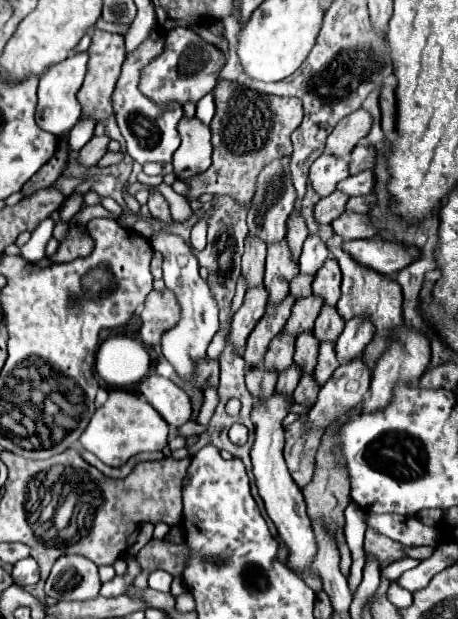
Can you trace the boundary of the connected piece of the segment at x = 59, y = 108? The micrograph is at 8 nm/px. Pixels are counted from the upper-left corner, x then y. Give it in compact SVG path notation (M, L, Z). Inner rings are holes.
M74 52L64 62L52 66L42 78L38 86L38 124L42 130L60 136L72 130L72 126L80 118L80 106L76 102L76 92L80 90L86 74L88 74L88 52Z

